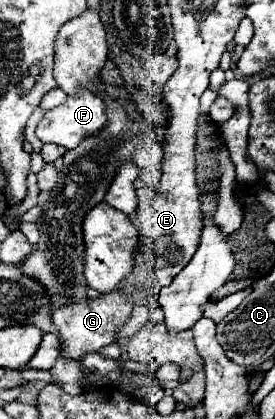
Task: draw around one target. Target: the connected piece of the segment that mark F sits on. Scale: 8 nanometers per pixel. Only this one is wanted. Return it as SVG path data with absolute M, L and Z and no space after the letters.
M82 91L80 95L68 97L68 101L64 105L46 111L46 115L42 117L42 121L36 127L36 137L42 143L56 143L66 149L74 149L82 143L82 139L98 135L106 127L106 123L108 123L108 115L106 115L104 99L100 99L92 91Z

